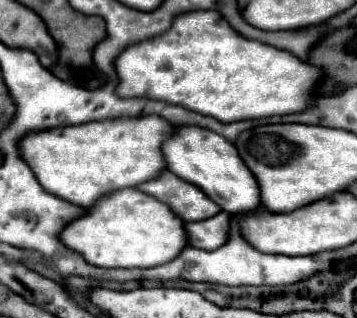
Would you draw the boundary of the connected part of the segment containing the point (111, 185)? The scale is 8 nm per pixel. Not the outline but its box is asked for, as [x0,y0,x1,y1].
[19,115,173,209]

